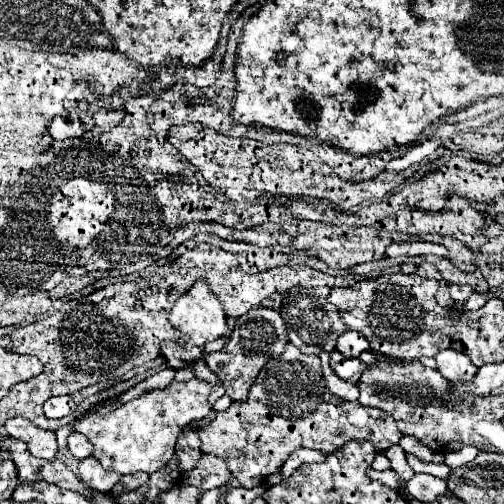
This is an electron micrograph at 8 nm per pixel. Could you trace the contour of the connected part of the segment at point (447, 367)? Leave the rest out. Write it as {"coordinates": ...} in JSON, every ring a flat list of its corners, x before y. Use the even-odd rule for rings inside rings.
{"coordinates":[[456,350,438,352,434,358,438,362,438,372,448,380,470,382,470,380,474,380,474,376,478,372,478,368,468,360,468,356,464,356,462,352,456,352]]}

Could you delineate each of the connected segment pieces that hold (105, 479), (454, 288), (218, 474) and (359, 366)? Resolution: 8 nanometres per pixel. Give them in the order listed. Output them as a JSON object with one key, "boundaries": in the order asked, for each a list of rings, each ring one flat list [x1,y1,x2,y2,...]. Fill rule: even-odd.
{"boundaries":[[[88,456,80,460,80,478,96,492,110,492,114,484,118,482,120,474,104,470,102,464,94,456]],[[451,285,449,292,456,302,466,302,466,298,472,294,472,288,468,285]],[[202,454,202,458,198,460,194,470,186,472,186,482,202,488,202,490,210,490,210,488,228,488,230,484,230,470,224,464,224,460,220,460,218,456,210,456,210,454]],[[332,352,330,354,330,366,334,368,334,372,340,376,340,378,344,378,344,380,350,380,350,382,358,382,358,378,360,378,360,374,364,372,364,368,366,368,366,364,364,362,360,362,360,360,348,360,348,358,344,358,340,352]]]}

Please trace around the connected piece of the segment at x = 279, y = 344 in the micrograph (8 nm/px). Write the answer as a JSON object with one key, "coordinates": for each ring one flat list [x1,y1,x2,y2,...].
{"coordinates":[[252,308,248,310,244,316,236,318,232,336,228,338,226,346,220,352,212,352,206,354,204,360,208,364,208,368,218,374,222,386,226,388,226,394,232,398,232,402,244,402,248,398,248,390,252,386,252,382,256,380,258,372,262,370,262,366,274,358,280,356,284,346,288,344,288,330,284,328,284,320,276,310,268,310,268,308]]}

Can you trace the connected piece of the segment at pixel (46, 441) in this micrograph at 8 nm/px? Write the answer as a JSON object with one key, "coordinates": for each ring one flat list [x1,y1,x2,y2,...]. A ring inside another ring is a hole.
{"coordinates":[[8,418,4,426,10,436,16,436,28,444,28,450,32,452,32,456,52,460,58,454,58,444,56,444,54,432,42,430,26,418]]}

